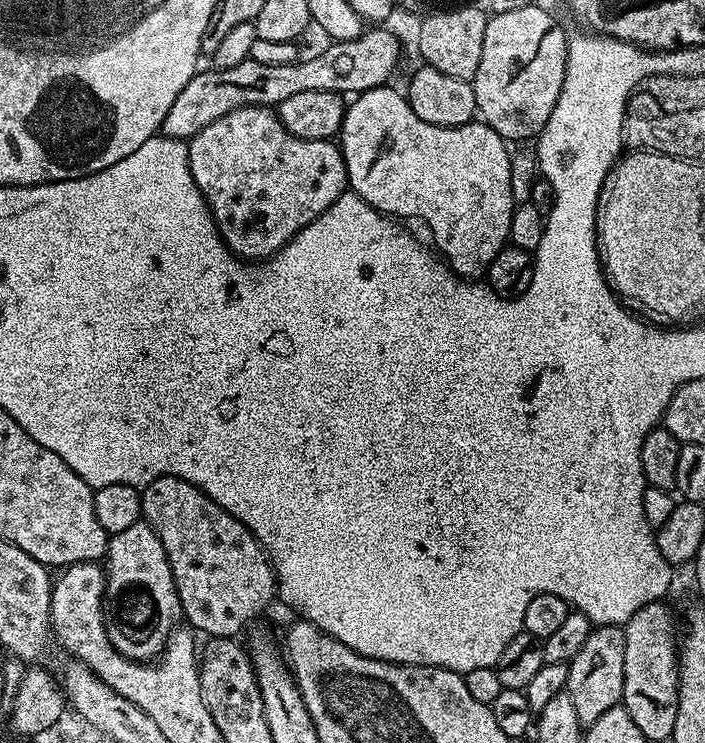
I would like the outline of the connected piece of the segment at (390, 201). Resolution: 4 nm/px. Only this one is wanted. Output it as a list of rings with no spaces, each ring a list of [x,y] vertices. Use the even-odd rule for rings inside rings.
[[[393,86],[359,93],[344,110],[338,147],[344,155],[348,171],[348,188],[389,218],[417,216],[428,223],[436,239],[439,255],[457,276],[480,278],[487,273],[490,262],[509,243],[514,201],[511,192],[509,145],[490,125],[483,122],[463,124],[457,128],[434,126],[422,122],[410,110],[408,97]]]

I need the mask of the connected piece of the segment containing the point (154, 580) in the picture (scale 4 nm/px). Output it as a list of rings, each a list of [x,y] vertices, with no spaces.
[[[141,520],[127,530],[113,533],[104,566],[104,625],[111,644],[132,660],[155,659],[163,652],[182,614],[173,572],[157,532]]]

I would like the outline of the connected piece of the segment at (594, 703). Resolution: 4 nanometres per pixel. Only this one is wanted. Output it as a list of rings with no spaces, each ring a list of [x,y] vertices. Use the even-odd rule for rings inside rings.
[[[601,624],[593,627],[590,638],[582,650],[574,654],[568,664],[568,687],[570,702],[574,702],[574,714],[582,726],[598,722],[606,710],[617,707],[624,698],[624,659],[626,638],[624,629],[618,624]]]

